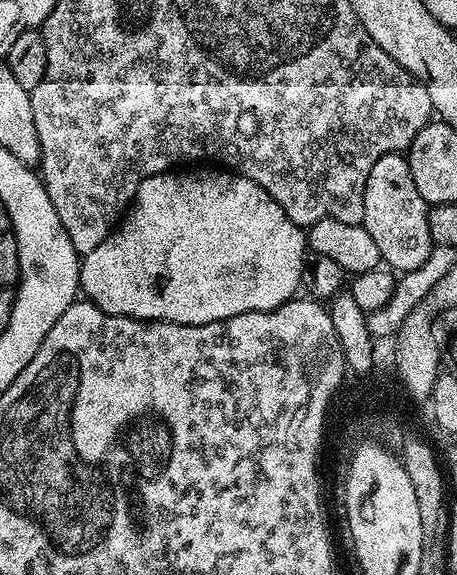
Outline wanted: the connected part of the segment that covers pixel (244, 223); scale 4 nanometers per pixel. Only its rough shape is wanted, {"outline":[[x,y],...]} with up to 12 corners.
{"outline":[[222,168],[140,184],[81,259],[106,314],[295,297],[307,231]]}

